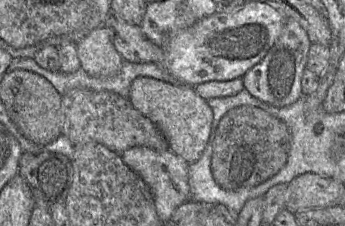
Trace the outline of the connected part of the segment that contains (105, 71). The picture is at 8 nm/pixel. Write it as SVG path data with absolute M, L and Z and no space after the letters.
M106 25L93 29L77 45L81 69L93 77L115 75L122 67L124 59L116 50L114 32Z

